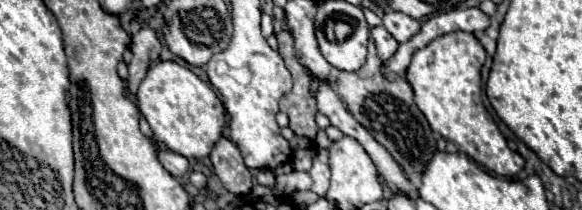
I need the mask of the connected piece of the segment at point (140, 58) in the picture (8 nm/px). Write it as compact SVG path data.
M152 27L140 29L140 31L132 37L130 51L132 51L132 63L128 65L128 71L130 71L128 91L130 91L130 95L134 95L136 89L138 89L138 85L140 85L142 79L146 77L150 65L160 59L162 43L160 43L160 37L158 37L156 29L152 29Z

